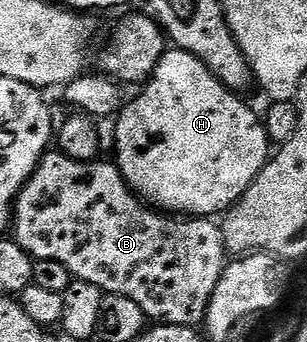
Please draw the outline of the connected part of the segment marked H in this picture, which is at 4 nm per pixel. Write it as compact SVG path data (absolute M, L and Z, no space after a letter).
M166 50L149 82L139 91L142 92L117 116L113 149L113 154L118 155L116 166L131 191L149 206L178 217L218 217L229 212L272 155L272 144L259 112L257 115L242 100L245 98L226 88L190 51Z

